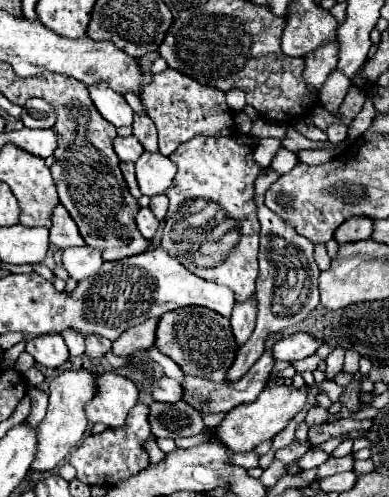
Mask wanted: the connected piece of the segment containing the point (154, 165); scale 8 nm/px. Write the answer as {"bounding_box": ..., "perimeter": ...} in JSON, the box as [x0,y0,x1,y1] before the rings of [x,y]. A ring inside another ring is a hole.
{"bounding_box":[135,152,177,196],"perimeter":[[[143,152],[141,158],[135,162],[139,188],[147,196],[163,194],[171,186],[175,170],[177,170],[175,164],[161,152],[155,152],[155,154]]]}

